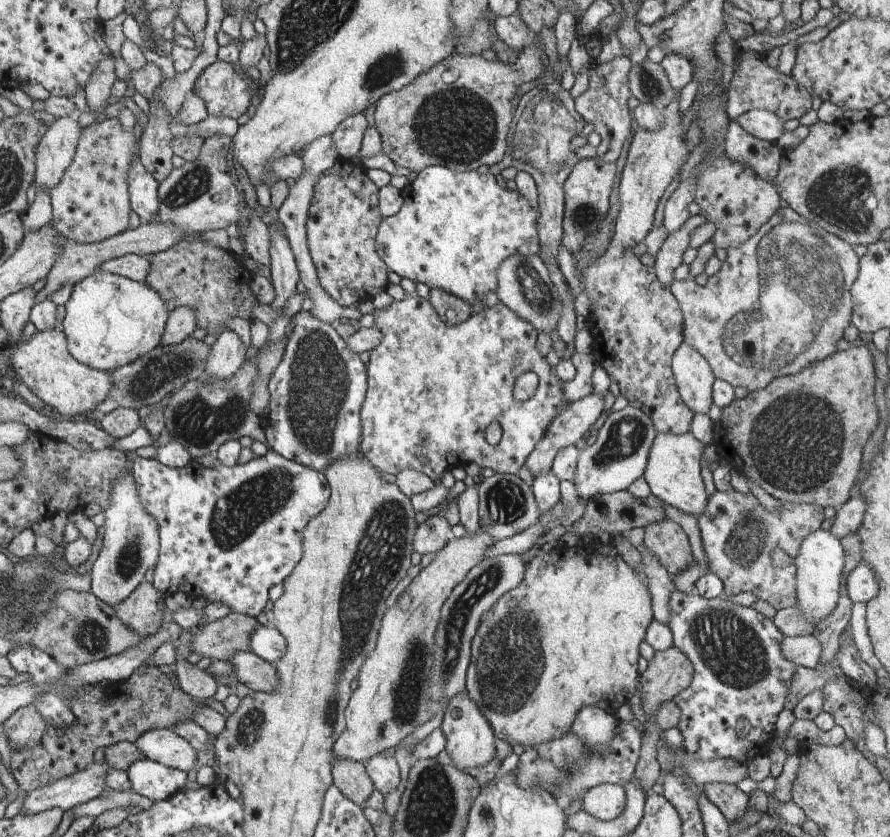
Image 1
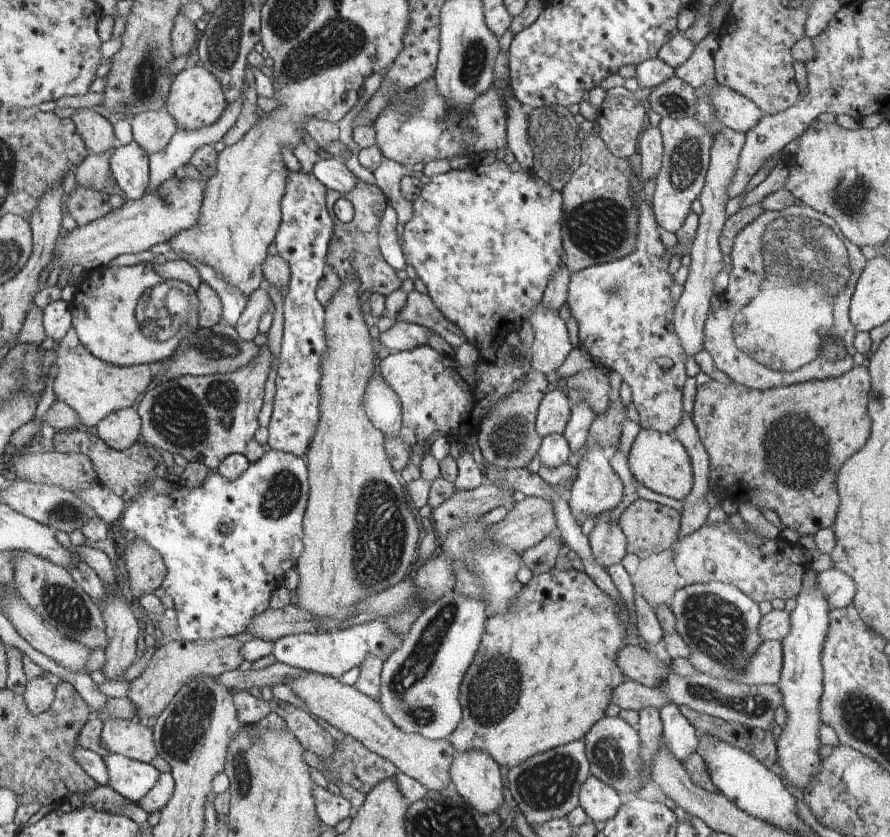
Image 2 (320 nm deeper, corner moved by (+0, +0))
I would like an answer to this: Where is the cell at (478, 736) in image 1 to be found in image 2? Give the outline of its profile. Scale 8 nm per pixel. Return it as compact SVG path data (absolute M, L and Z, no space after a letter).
M483 751L455 752L450 764L451 786L463 797L480 815L497 814L497 809L504 803L501 792L503 789L499 777L498 764Z

